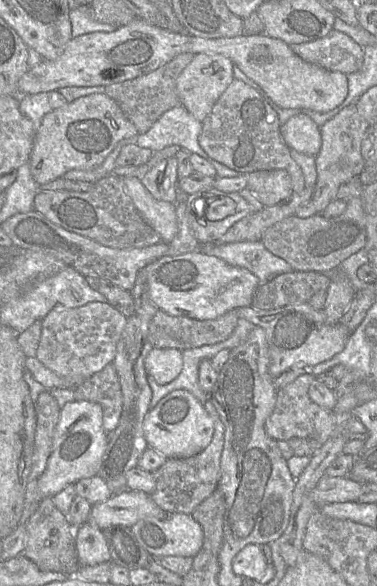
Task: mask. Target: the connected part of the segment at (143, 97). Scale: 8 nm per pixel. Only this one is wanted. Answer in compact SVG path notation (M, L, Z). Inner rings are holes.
M181 53L148 74L106 86L104 93L119 105L126 117L136 127L138 134L144 134L165 112L182 105L176 90L176 82L194 55L193 53Z

